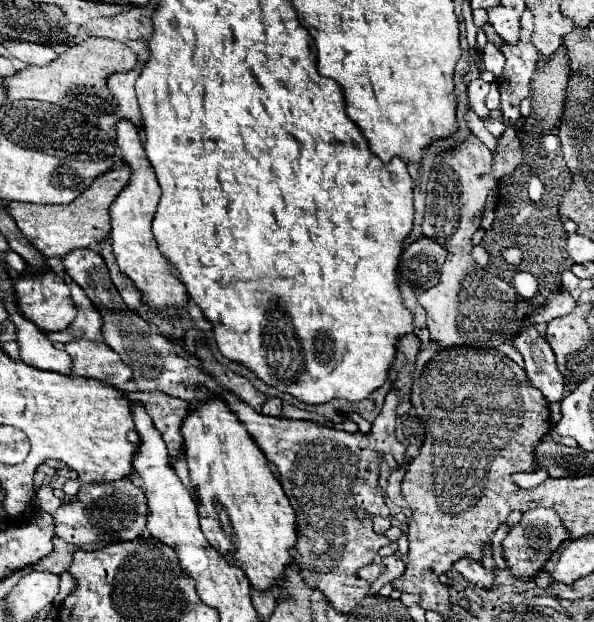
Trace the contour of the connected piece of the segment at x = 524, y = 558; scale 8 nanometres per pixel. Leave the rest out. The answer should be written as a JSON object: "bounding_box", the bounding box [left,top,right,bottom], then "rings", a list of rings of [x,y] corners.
{"bounding_box":[501,509,569,581],"rings":[[[533,509],[523,513],[521,521],[515,527],[509,527],[507,537],[501,541],[501,555],[507,563],[507,569],[519,581],[531,581],[535,573],[543,569],[543,565],[551,559],[551,555],[559,549],[563,541],[569,539],[569,531],[565,531],[561,517],[553,509]]]}

